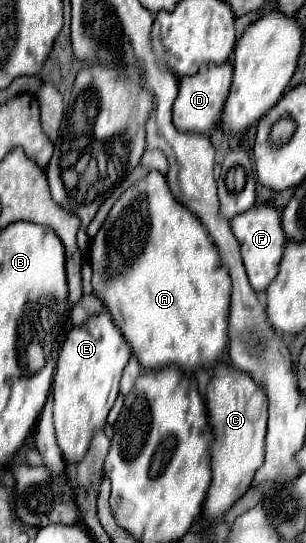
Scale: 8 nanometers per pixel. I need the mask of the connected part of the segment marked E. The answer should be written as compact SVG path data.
M107 309L91 317L85 325L73 327L69 331L57 361L57 373L53 383L53 417L57 441L65 461L79 463L85 457L97 429L105 427L107 415L119 393L122 371L131 355L130 346L111 321L111 313L107 313Z

